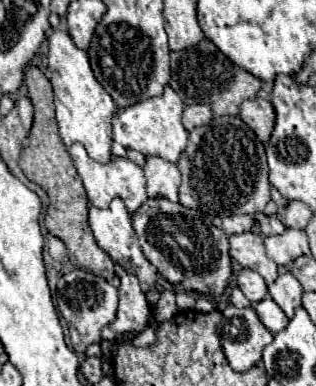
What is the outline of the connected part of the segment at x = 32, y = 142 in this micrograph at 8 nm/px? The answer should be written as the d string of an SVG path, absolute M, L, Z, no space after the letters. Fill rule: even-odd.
M29 65L25 69L25 85L27 85L33 109L35 109L35 119L33 119L31 133L27 137L27 147L21 151L19 167L23 169L23 173L29 181L37 183L49 195L49 207L45 213L45 227L51 235L59 237L65 243L67 257L75 267L85 269L89 273L97 273L97 275L103 275L107 271L107 281L113 281L115 263L95 243L95 237L93 237L89 223L87 223L87 209L89 209L87 193L85 193L83 183L75 171L75 165L67 153L67 147L63 145L61 137L57 137L59 131L57 131L57 123L55 123L51 83L39 67Z

